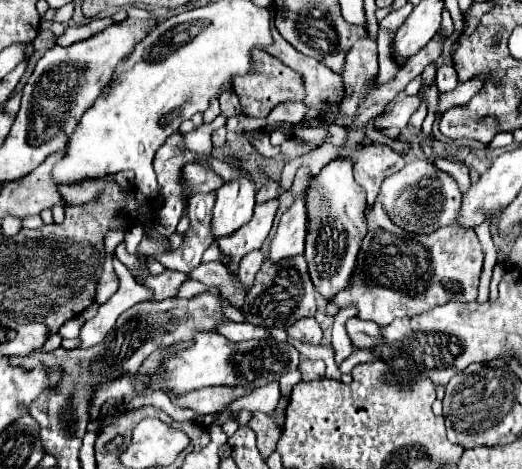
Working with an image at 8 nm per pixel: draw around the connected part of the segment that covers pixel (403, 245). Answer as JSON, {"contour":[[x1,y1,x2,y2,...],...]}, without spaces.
{"contour":[[375,201,367,215,367,235,363,239,351,287,335,295,339,307,355,305,359,317,387,325,397,317,415,317,451,299,475,301,483,267,483,249,475,231,463,231,455,225,433,231,431,235,413,235,391,223]]}

